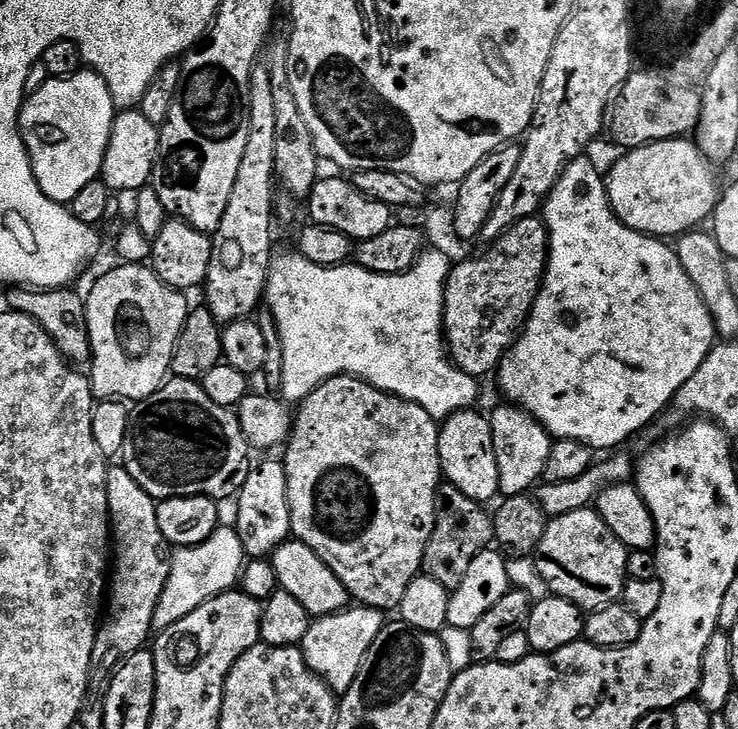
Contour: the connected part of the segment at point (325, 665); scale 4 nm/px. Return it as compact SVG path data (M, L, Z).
M349 606L342 612L335 612L329 616L315 617L309 623L308 629L306 630L306 638L302 638L302 642L298 646L301 654L306 658L306 666L308 669L319 680L326 682L333 692L337 694L348 692L350 686L354 686L354 678L358 678L358 670L362 670L362 662L366 658L370 646L374 646L374 638L378 638L378 634L385 626L386 617L384 616L385 613L378 608Z

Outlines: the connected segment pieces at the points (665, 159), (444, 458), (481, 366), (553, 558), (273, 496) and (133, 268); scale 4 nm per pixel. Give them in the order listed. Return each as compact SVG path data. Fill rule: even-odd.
M691 139L663 140L647 144L641 148L625 151L624 156L609 172L606 172L608 186L608 200L616 217L632 228L635 232L645 232L647 236L657 238L679 238L685 232L690 232L701 227L700 224L711 217L720 199L721 185L716 185L716 172L712 161L707 160L700 153L700 148Z
M477 410L456 412L440 424L438 438L438 458L443 479L452 484L466 498L487 505L488 500L495 501L500 496L498 482L498 458L494 458L494 434L492 422L487 415Z
M539 215L522 218L522 222L514 222L514 226L491 241L487 248L488 252L473 260L453 263L444 287L444 339L448 355L456 367L477 378L483 378L487 372L495 373L499 369L500 361L516 343L521 328L528 320L548 265L548 228Z
M589 506L574 510L574 514L551 517L534 559L538 574L542 574L551 595L566 598L582 610L597 612L623 597L628 580L629 551L621 540L614 538L614 530L602 522L595 507Z
M264 458L264 460L255 465L252 471L248 473L248 477L246 478L246 482L240 488L238 493L238 499L235 501L237 506L237 520L236 520L236 533L238 534L238 538L242 542L242 546L244 547L245 553L249 557L252 558L268 558L271 557L272 553L276 551L276 548L279 544L283 544L285 540L289 539L292 536L292 523L290 522L290 502L288 501L288 487L286 486L286 470L284 469L283 463L279 459L276 460L268 460L272 458Z
M121 263L120 268L112 268L105 276L100 276L86 292L88 309L88 329L92 343L90 379L92 394L97 401L139 402L154 394L169 379L172 359L182 326L190 311L190 303L179 288L166 286L143 264Z

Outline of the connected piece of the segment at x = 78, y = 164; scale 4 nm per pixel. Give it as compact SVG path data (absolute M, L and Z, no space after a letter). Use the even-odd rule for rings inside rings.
M81 70L68 77L49 78L42 90L31 93L25 99L20 110L20 133L30 154L34 178L46 198L57 200L65 206L71 205L72 199L85 186L90 186L90 182L97 180L106 146L110 142L112 123L117 115L118 109L110 98L108 84L94 70Z

